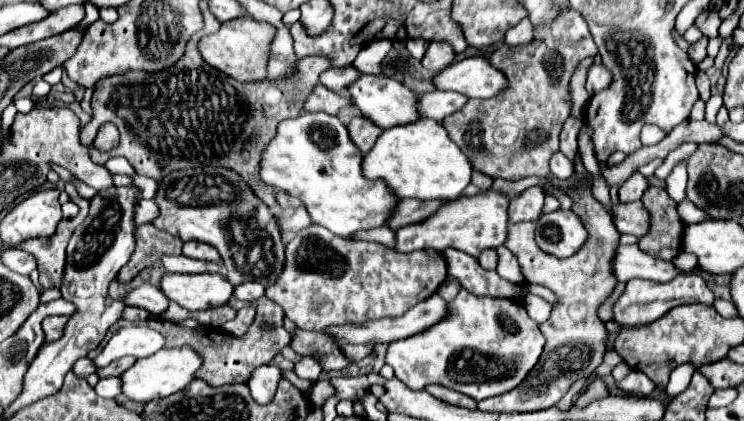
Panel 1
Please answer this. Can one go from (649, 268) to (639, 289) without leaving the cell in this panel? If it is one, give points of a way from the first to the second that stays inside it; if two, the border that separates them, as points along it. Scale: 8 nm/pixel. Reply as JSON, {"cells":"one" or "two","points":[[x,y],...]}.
{"cells":"two","points":[[625,283],[632,278],[643,278],[663,283],[669,282],[679,275],[680,272]]}

